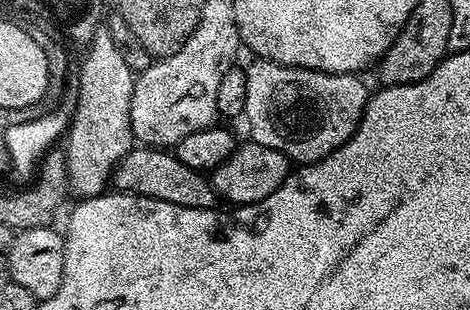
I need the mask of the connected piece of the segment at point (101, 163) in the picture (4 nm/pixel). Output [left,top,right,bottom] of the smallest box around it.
[64,26,135,200]

